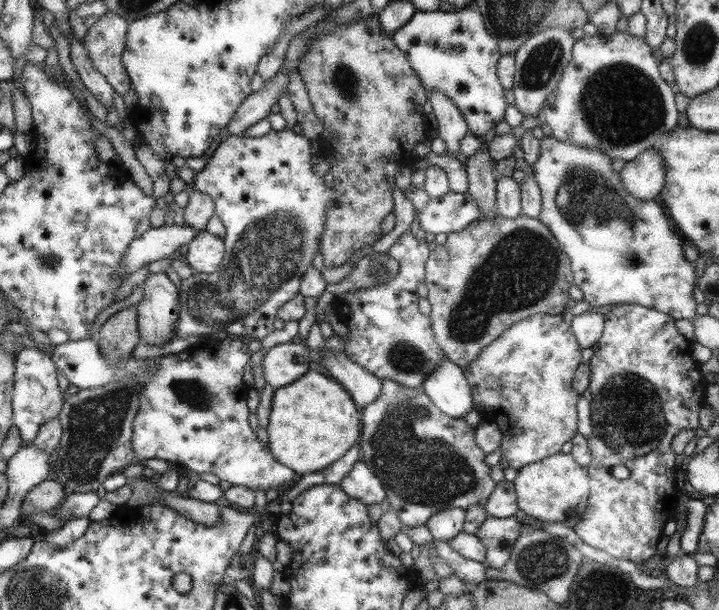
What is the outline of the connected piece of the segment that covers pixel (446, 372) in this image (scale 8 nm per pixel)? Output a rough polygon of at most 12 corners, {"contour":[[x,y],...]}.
{"contour":[[441,359],[421,386],[461,418],[473,406],[463,368]]}

